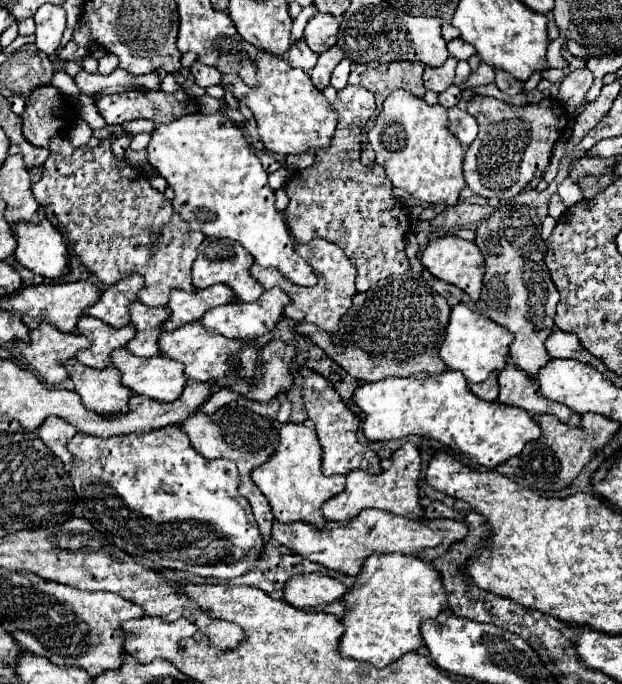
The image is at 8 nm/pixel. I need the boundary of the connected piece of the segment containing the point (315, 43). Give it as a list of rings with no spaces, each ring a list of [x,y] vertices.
[[[315,13],[305,27],[305,43],[315,51],[323,53],[337,43],[339,19],[329,13]]]

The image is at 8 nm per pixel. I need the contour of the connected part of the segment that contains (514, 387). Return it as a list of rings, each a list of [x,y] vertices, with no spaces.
[[[507,359],[505,369],[497,371],[497,375],[499,375],[499,387],[501,387],[499,391],[501,403],[525,409],[531,415],[551,413],[567,425],[579,425],[579,415],[575,411],[569,411],[569,407],[557,401],[545,399],[537,387],[537,381],[533,381],[525,371],[515,367],[511,359]]]

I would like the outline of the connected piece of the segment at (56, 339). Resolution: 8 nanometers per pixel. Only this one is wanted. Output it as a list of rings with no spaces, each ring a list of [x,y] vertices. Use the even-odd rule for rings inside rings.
[[[41,321],[29,331],[29,343],[17,341],[15,347],[47,383],[59,383],[67,377],[63,361],[75,357],[79,349],[91,345],[83,335],[61,333],[53,325]]]

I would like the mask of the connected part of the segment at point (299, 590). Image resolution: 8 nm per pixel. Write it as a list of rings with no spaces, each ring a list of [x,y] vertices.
[[[309,573],[309,575],[295,575],[283,587],[283,599],[293,607],[321,607],[341,599],[347,587],[323,573]]]

